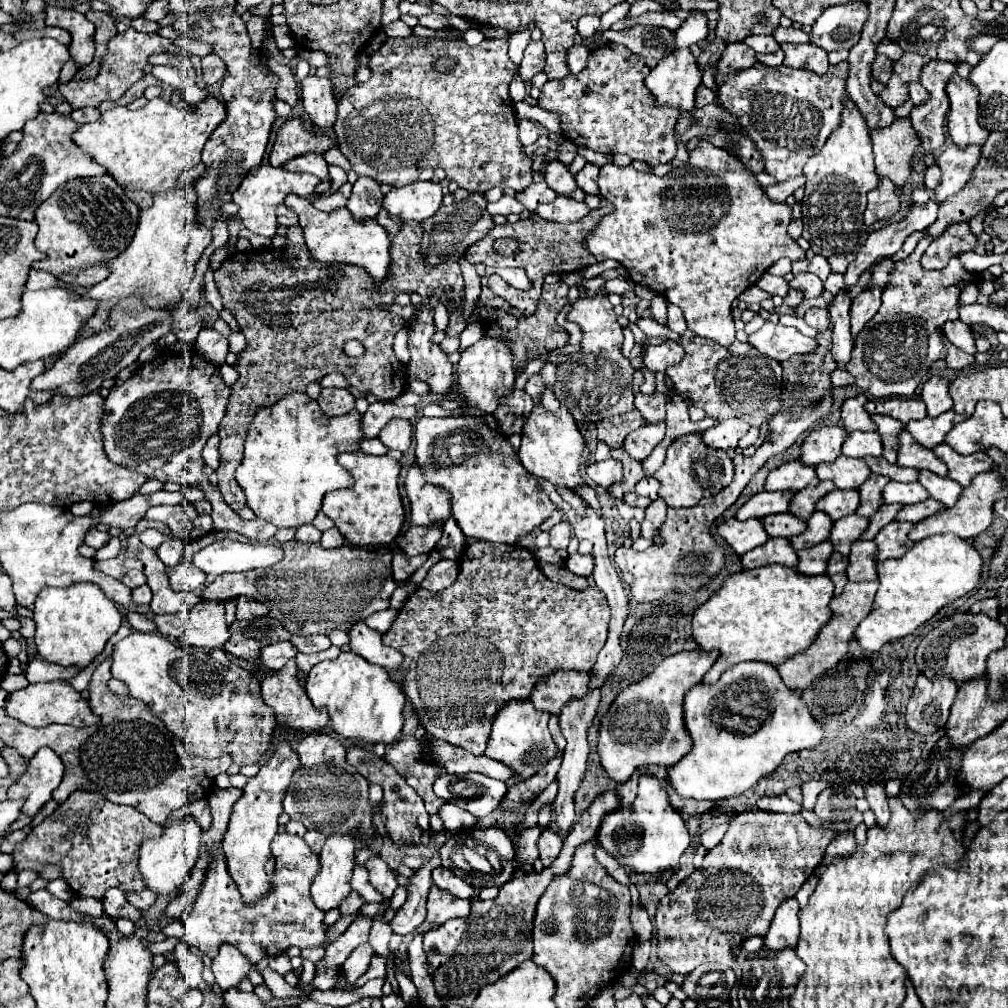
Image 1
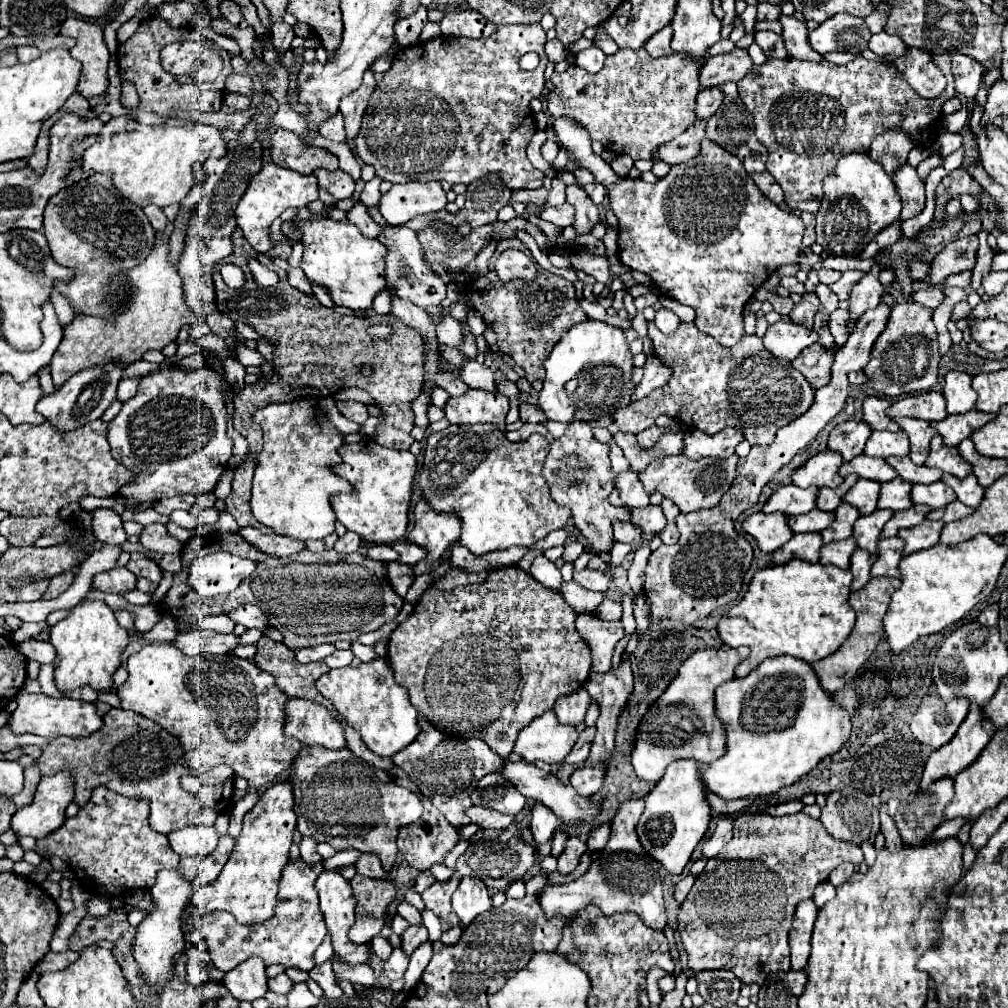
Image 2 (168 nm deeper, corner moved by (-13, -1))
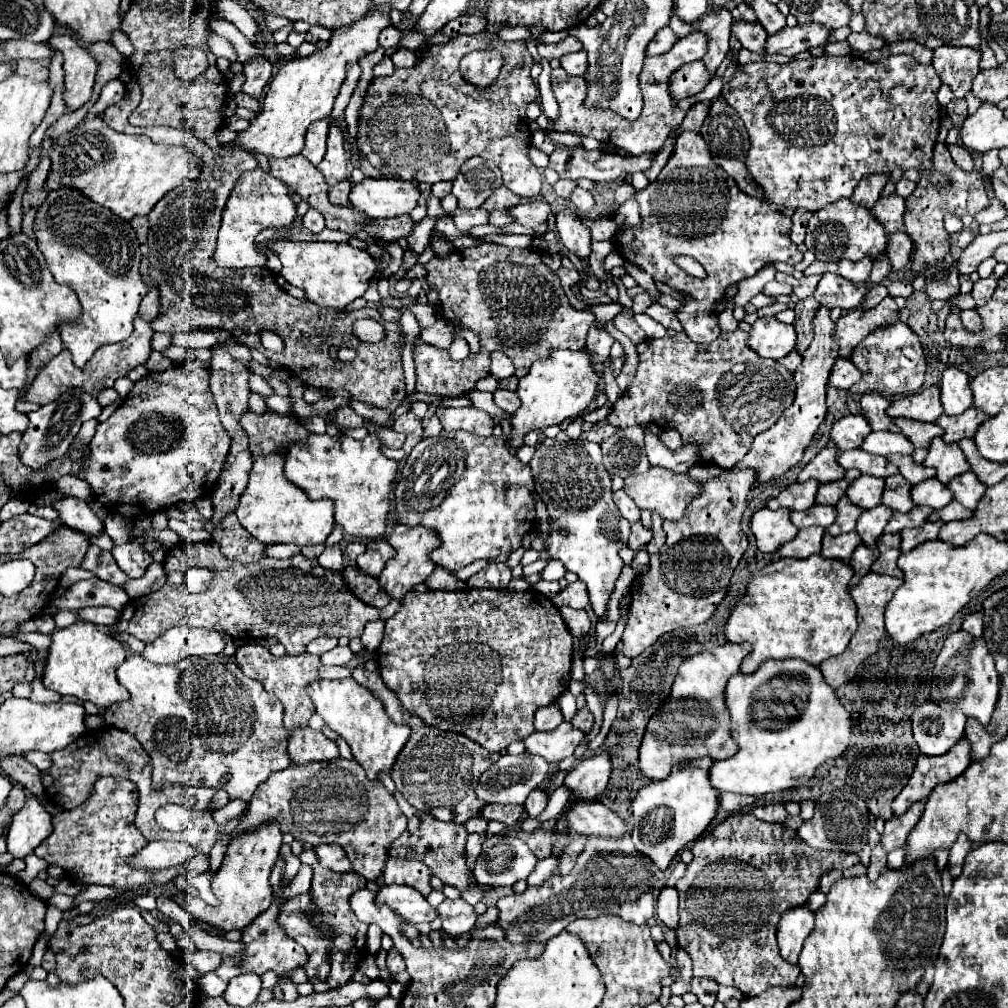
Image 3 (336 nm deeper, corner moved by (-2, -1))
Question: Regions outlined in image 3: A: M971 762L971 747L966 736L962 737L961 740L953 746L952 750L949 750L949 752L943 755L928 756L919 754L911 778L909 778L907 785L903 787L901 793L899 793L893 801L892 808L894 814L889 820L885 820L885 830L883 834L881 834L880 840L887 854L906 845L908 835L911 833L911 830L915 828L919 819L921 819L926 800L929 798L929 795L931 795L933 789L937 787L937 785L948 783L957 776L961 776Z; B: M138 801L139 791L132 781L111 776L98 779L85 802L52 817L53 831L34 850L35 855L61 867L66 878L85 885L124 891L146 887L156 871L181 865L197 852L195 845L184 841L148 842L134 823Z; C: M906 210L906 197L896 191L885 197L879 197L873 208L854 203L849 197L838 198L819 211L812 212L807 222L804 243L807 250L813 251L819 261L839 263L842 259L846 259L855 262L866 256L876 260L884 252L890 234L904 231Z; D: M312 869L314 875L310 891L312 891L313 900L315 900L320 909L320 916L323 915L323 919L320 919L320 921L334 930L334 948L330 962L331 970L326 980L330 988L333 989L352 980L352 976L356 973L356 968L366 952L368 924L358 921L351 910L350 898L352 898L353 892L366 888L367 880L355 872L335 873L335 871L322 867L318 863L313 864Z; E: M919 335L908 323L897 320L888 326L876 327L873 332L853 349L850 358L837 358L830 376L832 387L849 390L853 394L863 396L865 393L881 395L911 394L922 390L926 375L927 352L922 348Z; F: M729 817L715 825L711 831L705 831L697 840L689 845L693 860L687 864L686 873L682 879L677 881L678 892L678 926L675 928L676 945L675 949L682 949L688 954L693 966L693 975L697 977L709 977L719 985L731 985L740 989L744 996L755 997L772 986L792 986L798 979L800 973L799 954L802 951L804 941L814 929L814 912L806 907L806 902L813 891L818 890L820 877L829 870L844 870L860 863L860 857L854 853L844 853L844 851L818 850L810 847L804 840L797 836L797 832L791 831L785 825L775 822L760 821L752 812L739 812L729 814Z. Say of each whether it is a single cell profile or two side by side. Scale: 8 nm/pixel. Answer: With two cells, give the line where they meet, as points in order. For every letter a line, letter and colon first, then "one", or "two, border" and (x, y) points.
A: two, border (925, 800), (918, 800), (900, 814), (893, 814)
B: two, border (148, 842), (129, 862), (133, 866), (148, 867), (155, 871)
C: two, border (872, 208), (876, 218), (889, 234)
D: one
E: two, border (850, 358), (849, 360), (861, 375), (848, 389)
F: two, border (805, 905), (787, 909), (779, 917), (775, 932), (779, 953), (797, 965)

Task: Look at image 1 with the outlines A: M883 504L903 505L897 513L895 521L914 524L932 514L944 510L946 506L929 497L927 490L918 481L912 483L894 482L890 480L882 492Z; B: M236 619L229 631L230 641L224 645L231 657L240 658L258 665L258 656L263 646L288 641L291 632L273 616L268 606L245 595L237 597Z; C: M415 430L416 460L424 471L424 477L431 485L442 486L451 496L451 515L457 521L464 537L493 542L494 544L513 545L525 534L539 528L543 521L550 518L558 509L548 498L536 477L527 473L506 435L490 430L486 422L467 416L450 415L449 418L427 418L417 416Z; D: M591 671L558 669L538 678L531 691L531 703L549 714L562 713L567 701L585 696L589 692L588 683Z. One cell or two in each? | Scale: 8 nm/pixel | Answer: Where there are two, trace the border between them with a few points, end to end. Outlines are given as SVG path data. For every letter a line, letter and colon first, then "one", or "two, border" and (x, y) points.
A: two, border (930, 497), (923, 501), (903, 506)
B: two, border (268, 613), (251, 619), (237, 620)
C: one
D: one

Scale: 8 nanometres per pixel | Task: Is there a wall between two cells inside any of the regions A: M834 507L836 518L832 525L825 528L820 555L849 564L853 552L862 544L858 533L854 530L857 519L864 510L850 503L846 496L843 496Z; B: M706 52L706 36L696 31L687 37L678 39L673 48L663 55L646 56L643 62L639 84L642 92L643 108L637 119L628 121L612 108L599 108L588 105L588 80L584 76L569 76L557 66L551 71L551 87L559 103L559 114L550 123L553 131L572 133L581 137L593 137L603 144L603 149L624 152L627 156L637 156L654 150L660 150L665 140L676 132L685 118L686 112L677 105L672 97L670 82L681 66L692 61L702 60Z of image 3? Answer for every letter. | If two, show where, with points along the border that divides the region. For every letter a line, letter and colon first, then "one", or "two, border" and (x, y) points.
A: two, border (853, 531), (849, 530), (835, 535), (825, 532)
B: one

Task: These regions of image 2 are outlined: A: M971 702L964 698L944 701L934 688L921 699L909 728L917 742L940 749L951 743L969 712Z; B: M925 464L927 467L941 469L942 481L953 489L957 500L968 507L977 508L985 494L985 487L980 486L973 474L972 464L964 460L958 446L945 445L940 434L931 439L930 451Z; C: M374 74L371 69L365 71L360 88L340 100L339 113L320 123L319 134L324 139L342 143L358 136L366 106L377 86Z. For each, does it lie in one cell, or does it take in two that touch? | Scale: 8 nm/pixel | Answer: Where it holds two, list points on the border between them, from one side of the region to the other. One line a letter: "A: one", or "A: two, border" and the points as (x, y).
A: one
B: two, border (943, 473), (947, 472), (960, 478), (967, 474), (972, 474)
C: two, border (339, 113), (343, 119), (346, 139)

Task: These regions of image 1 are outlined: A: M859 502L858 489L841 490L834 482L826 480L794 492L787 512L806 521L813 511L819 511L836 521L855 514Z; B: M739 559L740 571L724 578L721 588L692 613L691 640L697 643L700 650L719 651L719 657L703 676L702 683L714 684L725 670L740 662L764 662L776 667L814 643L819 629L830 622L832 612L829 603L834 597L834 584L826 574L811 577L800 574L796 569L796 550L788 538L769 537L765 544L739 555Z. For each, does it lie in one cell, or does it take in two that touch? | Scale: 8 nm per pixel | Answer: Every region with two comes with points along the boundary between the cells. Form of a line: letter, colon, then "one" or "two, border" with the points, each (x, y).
A: two, border (836, 487), (823, 495), (814, 504), (815, 510)
B: two, border (795, 567), (773, 564), (741, 568)

